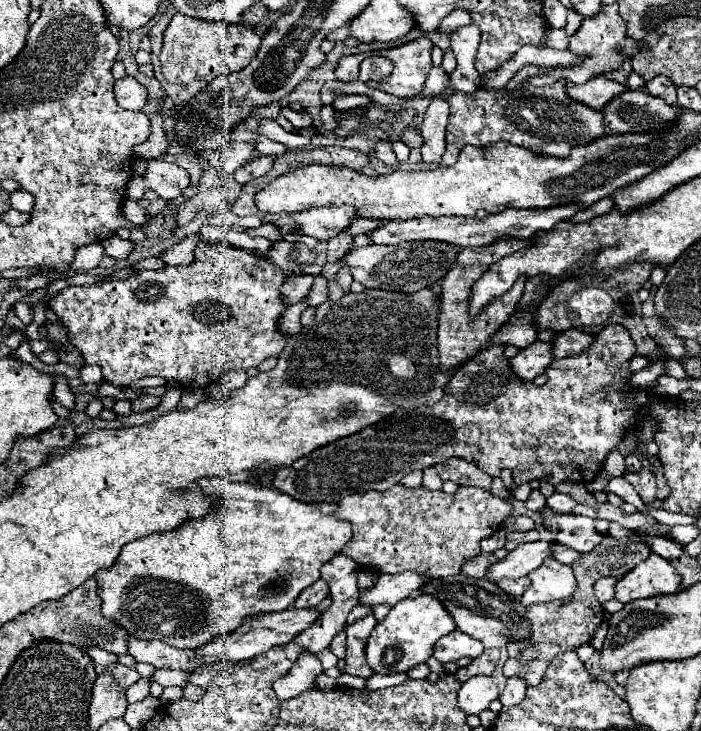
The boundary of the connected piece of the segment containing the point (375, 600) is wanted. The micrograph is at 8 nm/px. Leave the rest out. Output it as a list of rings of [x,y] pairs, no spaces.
[[[410,572],[380,574],[372,588],[358,590],[360,592],[358,602],[366,604],[366,606],[388,604],[392,608],[400,600],[412,596],[424,582],[426,582],[426,578],[418,578],[418,574],[410,574]]]

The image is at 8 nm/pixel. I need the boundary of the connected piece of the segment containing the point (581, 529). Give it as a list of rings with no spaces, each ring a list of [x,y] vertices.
[[[548,506],[540,514],[546,530],[554,536],[554,540],[574,548],[576,552],[592,552],[602,538],[602,534],[594,528],[592,518],[554,512]]]

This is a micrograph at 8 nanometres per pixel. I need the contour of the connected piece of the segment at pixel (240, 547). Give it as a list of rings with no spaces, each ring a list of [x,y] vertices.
[[[200,478],[196,482],[200,486],[200,490],[210,496],[210,498],[220,498],[218,506],[214,506],[214,510],[210,510],[206,516],[202,518],[190,518],[184,524],[180,524],[176,530],[170,532],[158,532],[158,534],[150,534],[148,538],[130,542],[126,546],[122,546],[118,560],[114,562],[114,566],[100,570],[94,578],[98,582],[98,596],[102,598],[102,616],[112,620],[114,624],[118,624],[120,628],[124,628],[130,636],[142,638],[142,640],[162,640],[174,648],[200,648],[206,642],[210,642],[214,636],[220,634],[228,634],[232,630],[236,630],[242,622],[244,616],[254,616],[254,614],[262,614],[262,612],[280,612],[286,610],[294,604],[294,600],[298,598],[298,594],[314,584],[320,578],[320,568],[324,562],[328,562],[334,554],[340,552],[340,548],[348,542],[350,538],[350,526],[344,520],[338,520],[334,516],[326,516],[322,514],[316,506],[312,504],[302,504],[298,500],[294,500],[288,494],[280,494],[280,490],[274,488],[262,488],[262,486],[254,486],[248,482],[224,482],[222,478]]]

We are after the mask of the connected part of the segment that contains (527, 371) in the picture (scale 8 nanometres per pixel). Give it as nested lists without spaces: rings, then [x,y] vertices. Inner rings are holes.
[[[534,342],[528,348],[522,348],[514,358],[508,360],[510,368],[522,382],[532,382],[538,374],[544,372],[544,368],[552,362],[550,346],[548,342]]]

